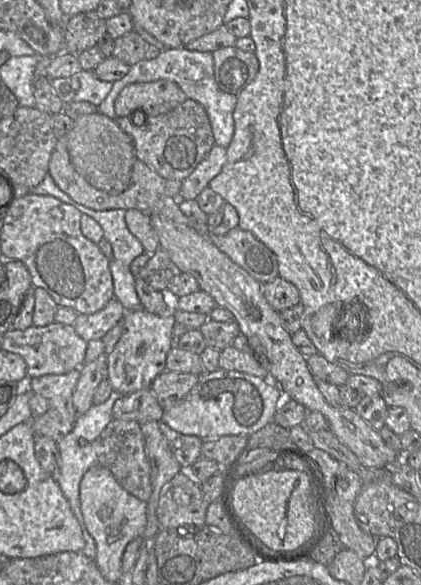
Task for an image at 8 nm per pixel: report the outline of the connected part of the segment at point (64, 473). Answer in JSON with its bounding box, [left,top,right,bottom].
[53,391,123,559]

